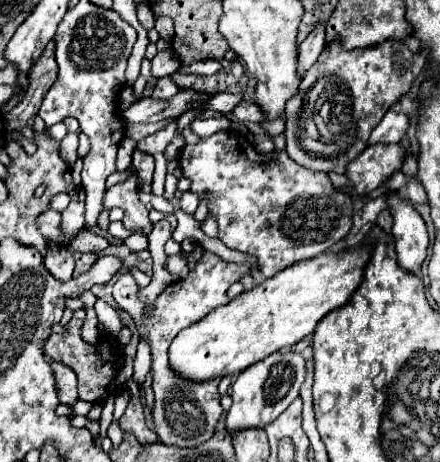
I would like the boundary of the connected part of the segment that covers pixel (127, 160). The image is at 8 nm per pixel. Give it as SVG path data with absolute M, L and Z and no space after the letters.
M131 138L123 139L119 145L117 160L116 160L116 170L118 172L125 171L132 163L132 154L136 148L136 141Z

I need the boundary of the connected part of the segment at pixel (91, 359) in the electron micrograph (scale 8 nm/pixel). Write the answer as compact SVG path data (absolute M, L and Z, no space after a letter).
M79 308L79 310L73 312L73 318L65 326L65 332L63 334L51 334L45 340L43 354L49 360L61 362L61 364L69 366L71 370L75 370L75 374L79 378L79 398L81 400L87 400L91 404L95 404L95 402L101 402L103 404L111 396L117 396L119 394L121 384L117 382L117 376L119 376L119 370L121 370L123 362L125 362L125 354L119 350L117 340L111 340L111 338L101 338L99 344L85 342L83 336L81 336L83 322L85 322L85 308Z

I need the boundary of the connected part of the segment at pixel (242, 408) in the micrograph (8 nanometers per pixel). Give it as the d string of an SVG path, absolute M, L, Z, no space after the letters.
M279 350L265 360L243 370L231 384L233 406L227 412L227 432L237 434L249 428L265 428L273 422L297 396L305 376L305 358L295 352Z

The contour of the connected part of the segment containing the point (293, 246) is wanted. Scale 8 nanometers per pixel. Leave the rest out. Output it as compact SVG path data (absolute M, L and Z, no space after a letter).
M217 132L209 138L203 138L197 146L187 146L179 158L183 174L191 180L191 190L203 196L209 192L209 212L219 222L219 238L229 248L257 256L261 272L267 278L273 278L283 268L289 268L295 262L315 258L339 242L351 228L351 198L349 194L337 190L327 174L313 172L295 164L287 152L257 154L249 140L241 134Z

